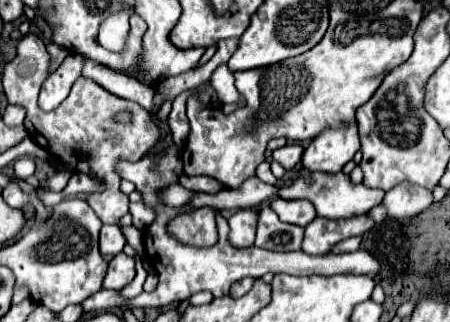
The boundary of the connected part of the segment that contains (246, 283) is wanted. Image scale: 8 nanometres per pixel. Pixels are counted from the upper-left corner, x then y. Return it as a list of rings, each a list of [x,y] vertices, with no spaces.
[[[242,279],[242,281],[238,281],[238,283],[234,283],[232,285],[232,289],[230,289],[230,297],[242,297],[242,295],[246,295],[250,289],[252,289],[252,279]]]

